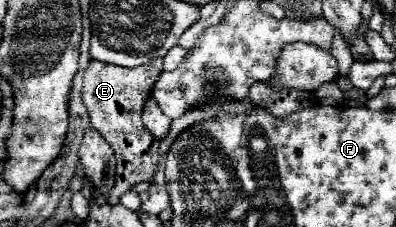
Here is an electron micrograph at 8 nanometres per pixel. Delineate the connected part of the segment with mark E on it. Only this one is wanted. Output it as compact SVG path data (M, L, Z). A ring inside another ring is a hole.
M162 59L140 67L118 67L100 61L90 61L84 73L82 101L90 115L90 127L96 129L114 149L116 155L116 185L108 197L110 205L120 203L120 195L130 191L140 181L150 181L158 171L158 139L142 125L142 107L150 97L154 83L162 73Z

